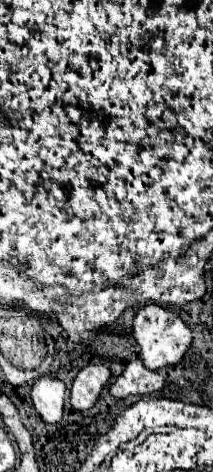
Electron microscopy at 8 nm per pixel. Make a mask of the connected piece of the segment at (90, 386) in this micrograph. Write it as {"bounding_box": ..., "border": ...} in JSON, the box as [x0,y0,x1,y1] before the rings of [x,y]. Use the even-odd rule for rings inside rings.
{"bounding_box":[70,364,110,410],"border":[[[90,364],[82,368],[72,382],[72,390],[70,390],[72,408],[74,410],[92,408],[102,388],[108,384],[108,380],[110,380],[110,370],[104,364]]]}

